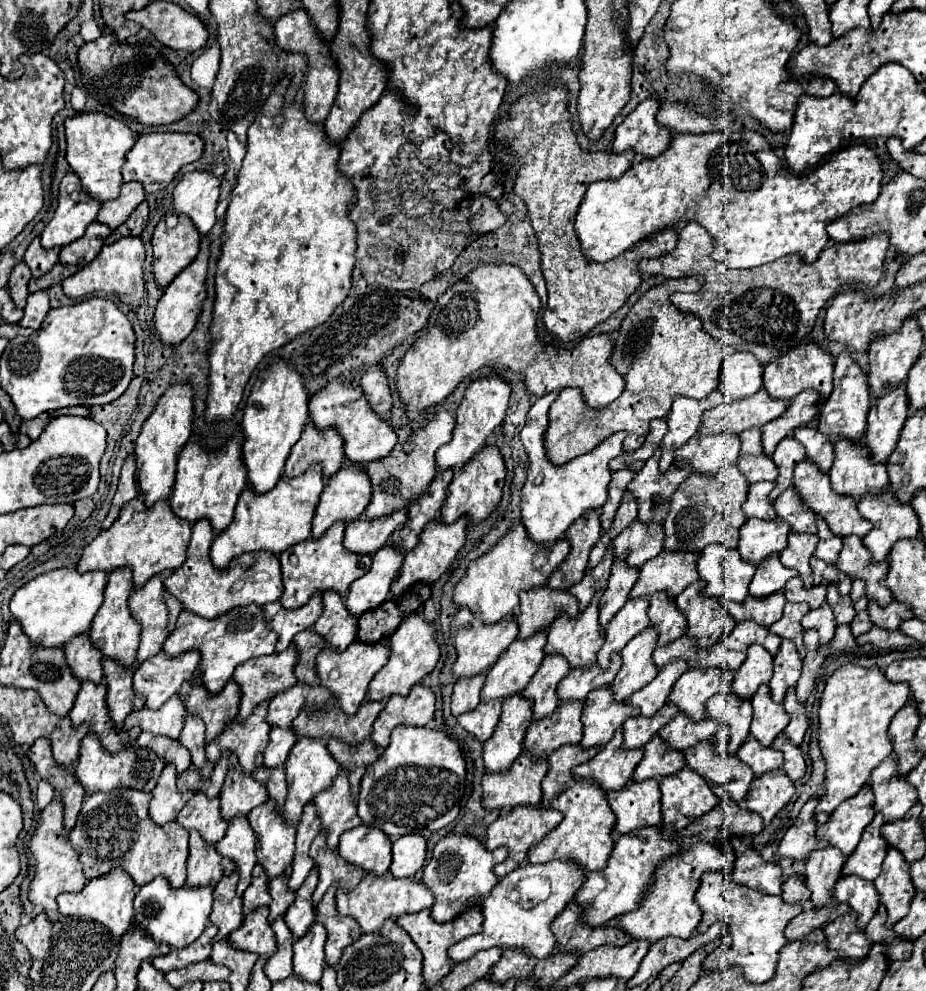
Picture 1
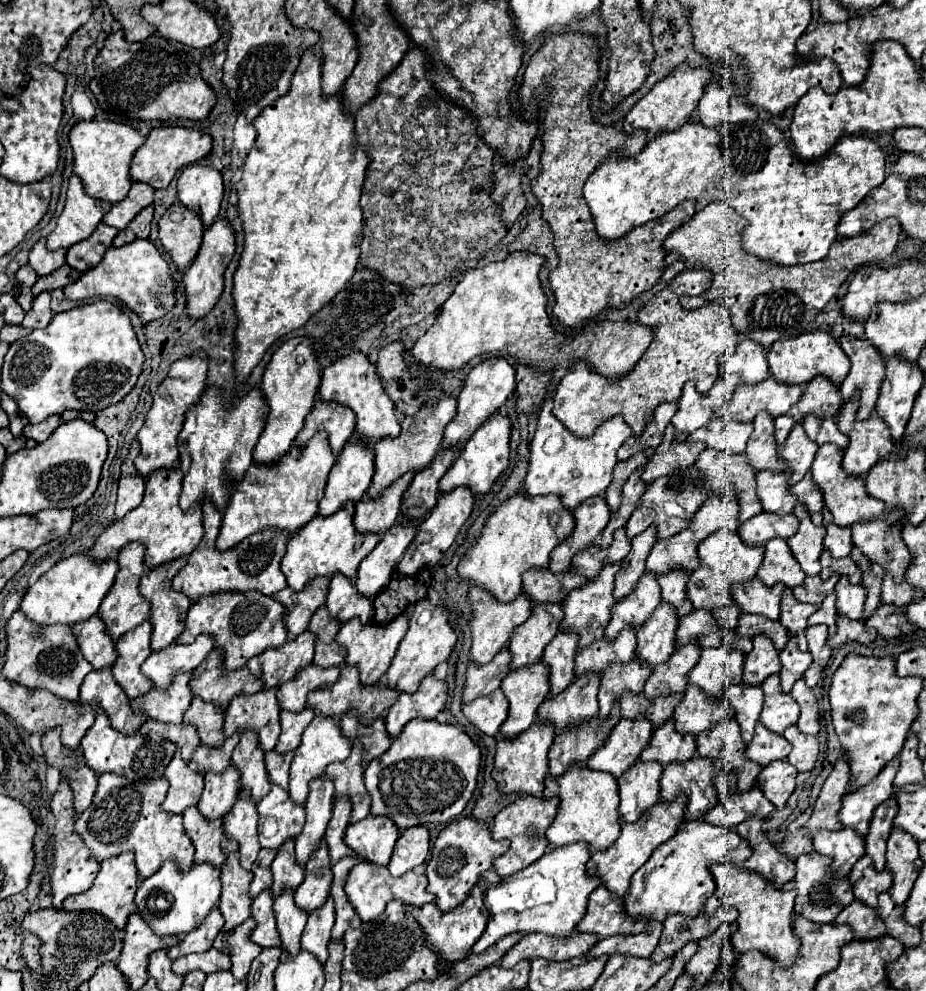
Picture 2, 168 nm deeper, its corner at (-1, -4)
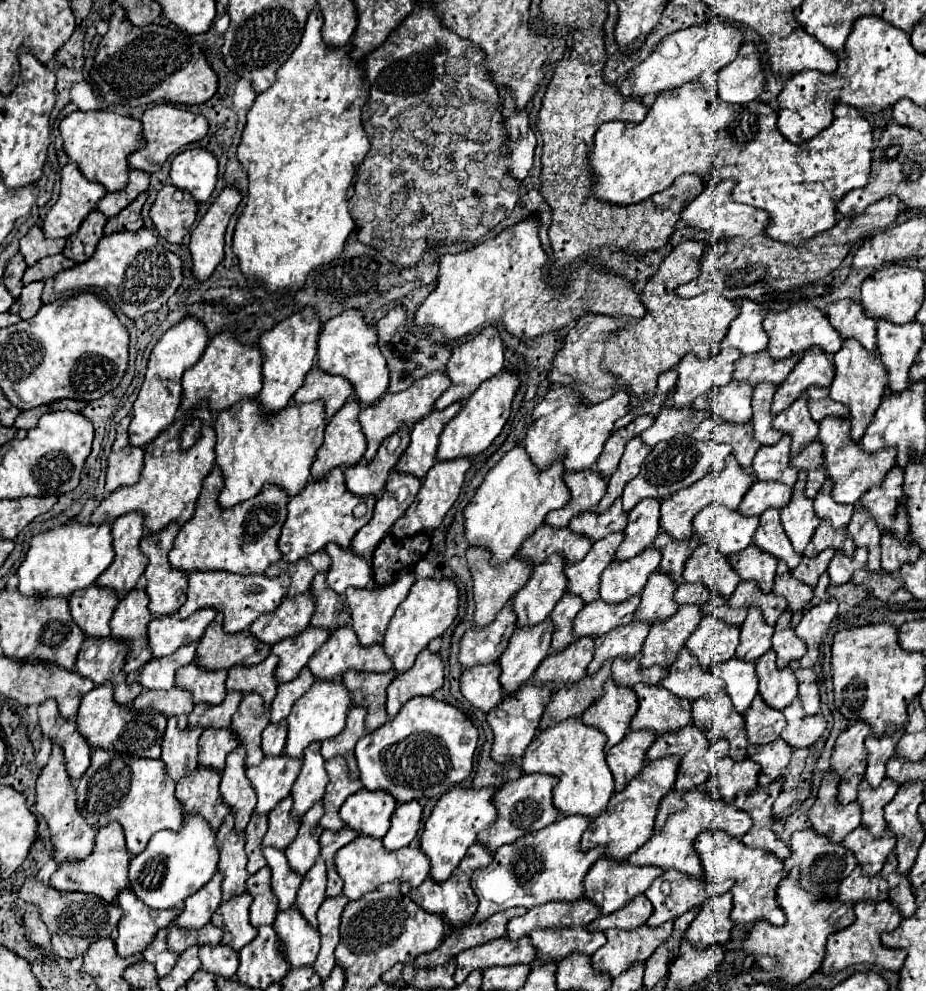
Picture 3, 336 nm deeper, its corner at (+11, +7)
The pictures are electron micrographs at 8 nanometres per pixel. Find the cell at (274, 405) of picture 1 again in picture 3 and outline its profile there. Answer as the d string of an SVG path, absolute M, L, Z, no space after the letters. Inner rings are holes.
M303 307L299 313L293 313L261 335L259 347L263 351L263 389L259 391L257 399L263 403L263 409L267 413L283 409L295 395L295 391L303 385L307 371L315 365L319 331L319 315L313 307Z

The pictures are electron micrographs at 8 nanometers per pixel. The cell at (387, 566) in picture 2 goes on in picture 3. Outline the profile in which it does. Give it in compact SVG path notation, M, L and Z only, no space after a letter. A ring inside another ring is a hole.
M393 473L385 483L383 495L375 503L375 511L371 521L359 529L355 541L351 541L351 549L359 555L371 555L375 547L389 535L393 523L403 515L403 511L411 505L419 491L419 477L409 477L409 473Z

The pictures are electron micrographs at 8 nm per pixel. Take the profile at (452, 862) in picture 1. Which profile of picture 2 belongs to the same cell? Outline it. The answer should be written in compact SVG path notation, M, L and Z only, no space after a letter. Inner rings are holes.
M457 818L449 826L445 826L435 840L431 860L427 862L427 870L425 870L425 874L429 878L427 892L435 894L437 908L441 912L451 912L463 900L467 900L471 888L481 880L481 876L487 870L493 868L493 862L503 852L507 852L507 848L509 848L507 840L495 842L491 838L489 828L485 824L479 824L473 818Z

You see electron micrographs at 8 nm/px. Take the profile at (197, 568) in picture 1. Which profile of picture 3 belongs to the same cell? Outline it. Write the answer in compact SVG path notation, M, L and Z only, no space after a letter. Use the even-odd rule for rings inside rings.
M215 465L215 469L209 473L209 477L203 483L201 495L197 499L197 507L195 507L195 515L181 525L173 549L169 551L169 561L173 567L181 569L181 571L231 571L231 573L239 573L239 575L251 575L251 573L263 573L273 561L281 559L281 551L279 551L279 535L281 535L281 527L287 519L287 503L289 503L289 495L279 487L279 485L267 485L265 489L261 489L259 495L229 507L229 509L221 509L219 505L219 493L223 489L223 473L221 469Z

